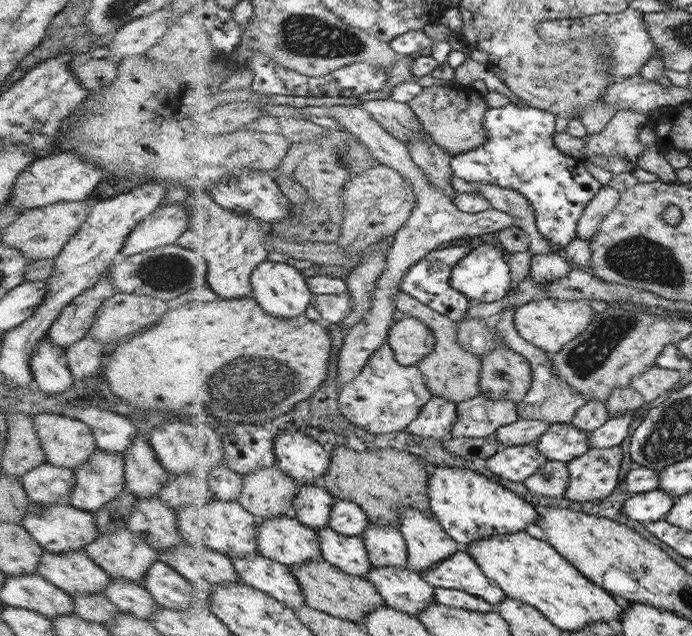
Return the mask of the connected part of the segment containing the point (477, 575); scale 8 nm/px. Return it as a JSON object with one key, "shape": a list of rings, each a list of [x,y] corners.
{"shape":[[[461,549],[437,564],[433,570],[420,572],[422,578],[436,588],[448,588],[473,593],[490,604],[497,605],[506,592],[500,585],[485,576],[484,570],[474,558]]]}

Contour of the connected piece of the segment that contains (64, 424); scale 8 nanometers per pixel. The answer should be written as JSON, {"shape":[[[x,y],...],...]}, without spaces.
{"shape":[[[55,413],[33,415],[33,423],[48,463],[74,470],[97,449],[94,433],[81,420]]]}

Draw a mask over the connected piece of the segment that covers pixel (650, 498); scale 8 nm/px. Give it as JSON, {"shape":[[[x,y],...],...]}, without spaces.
{"shape":[[[657,488],[632,495],[622,506],[622,515],[643,524],[663,519],[674,508],[674,499]]]}

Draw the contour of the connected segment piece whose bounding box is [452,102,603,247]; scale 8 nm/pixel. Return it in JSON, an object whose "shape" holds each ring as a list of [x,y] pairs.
{"shape":[[[511,104],[486,111],[484,118],[485,140],[483,145],[468,152],[452,157],[453,174],[470,184],[480,182],[493,183],[501,187],[520,191],[533,206],[538,230],[552,244],[568,246],[577,237],[577,222],[581,219],[586,205],[598,194],[603,187],[592,177],[584,166],[584,159],[577,159],[559,150],[552,141],[557,116],[553,113],[521,104]]]}

